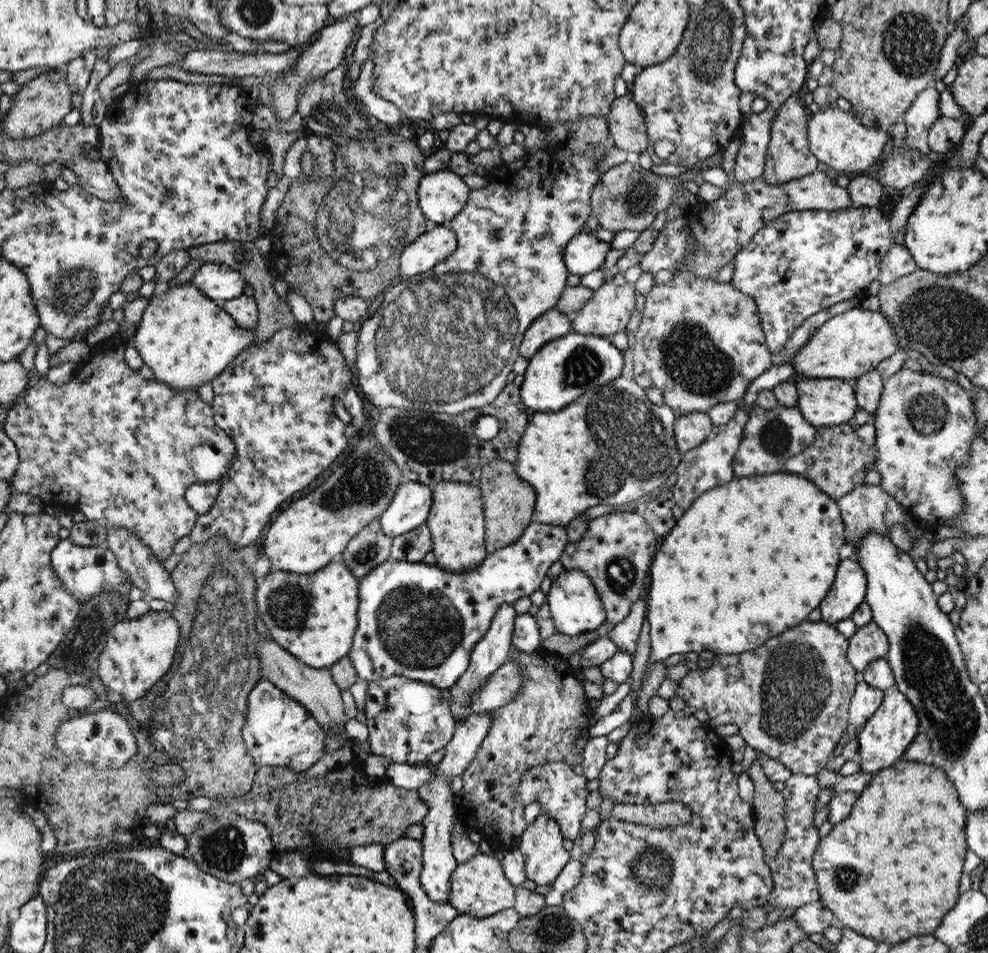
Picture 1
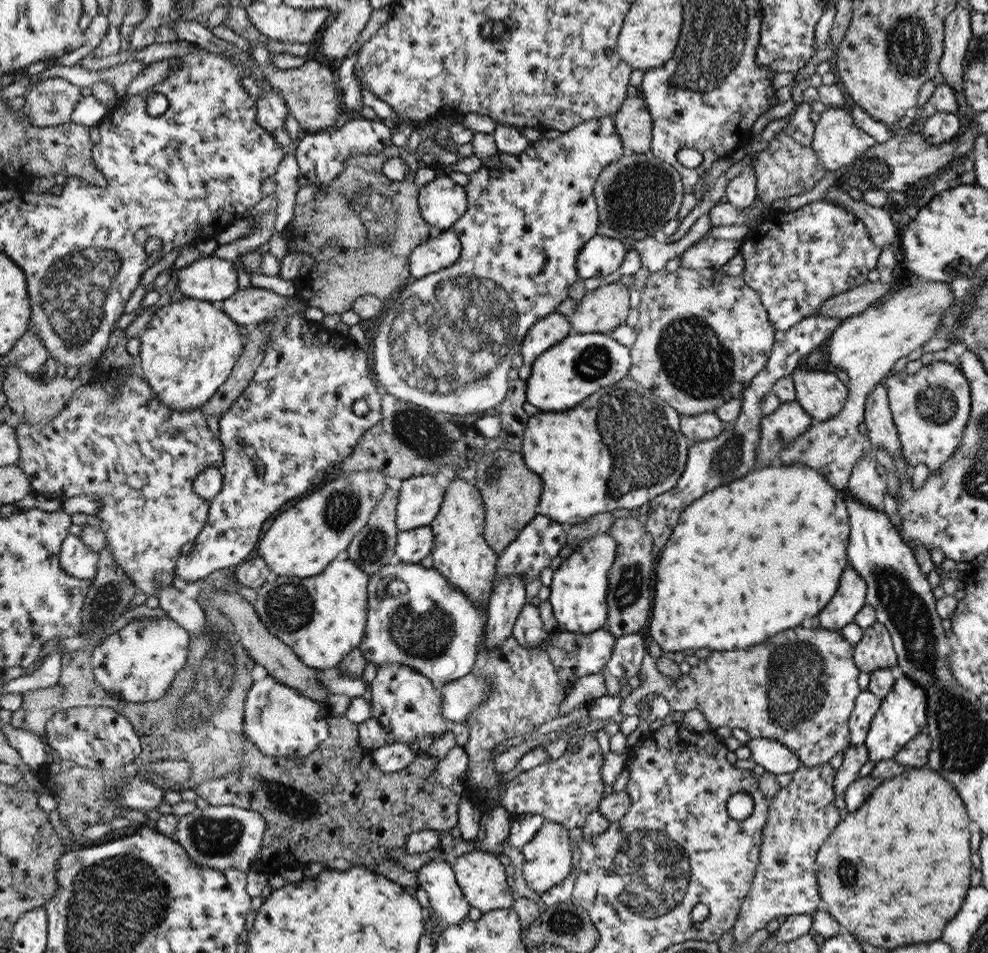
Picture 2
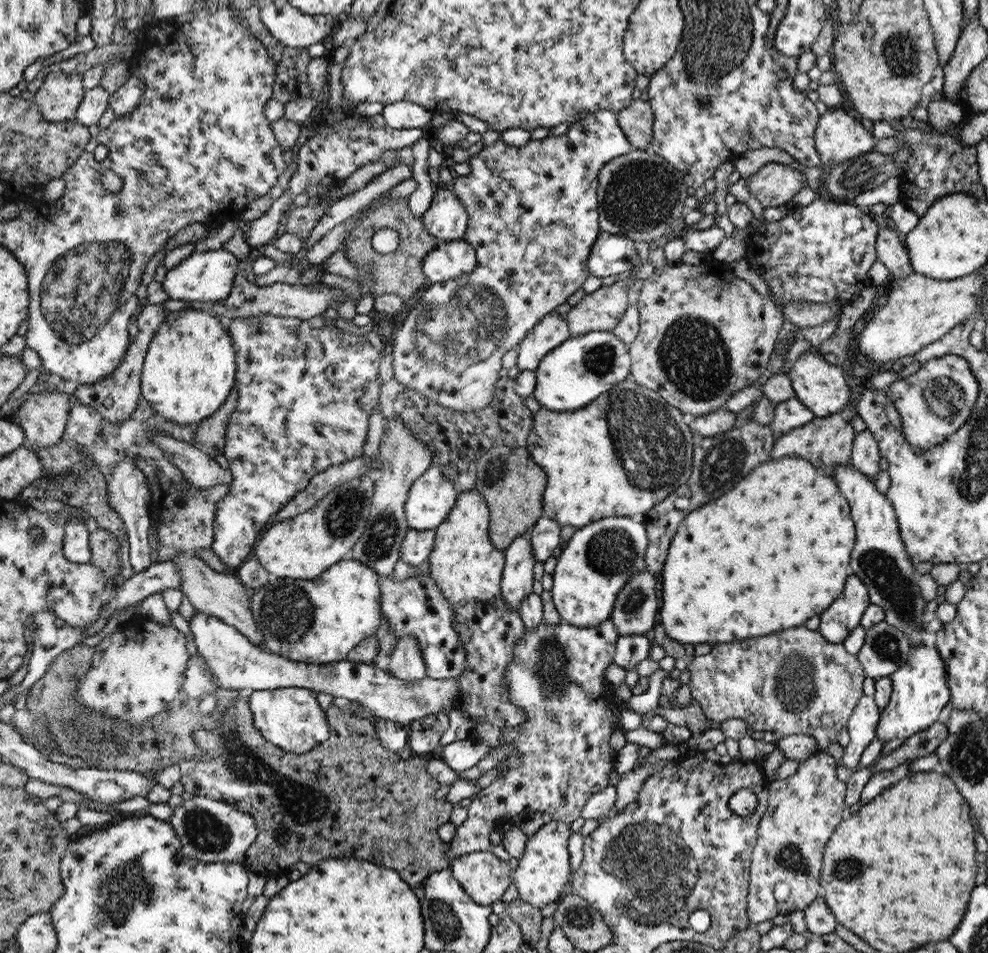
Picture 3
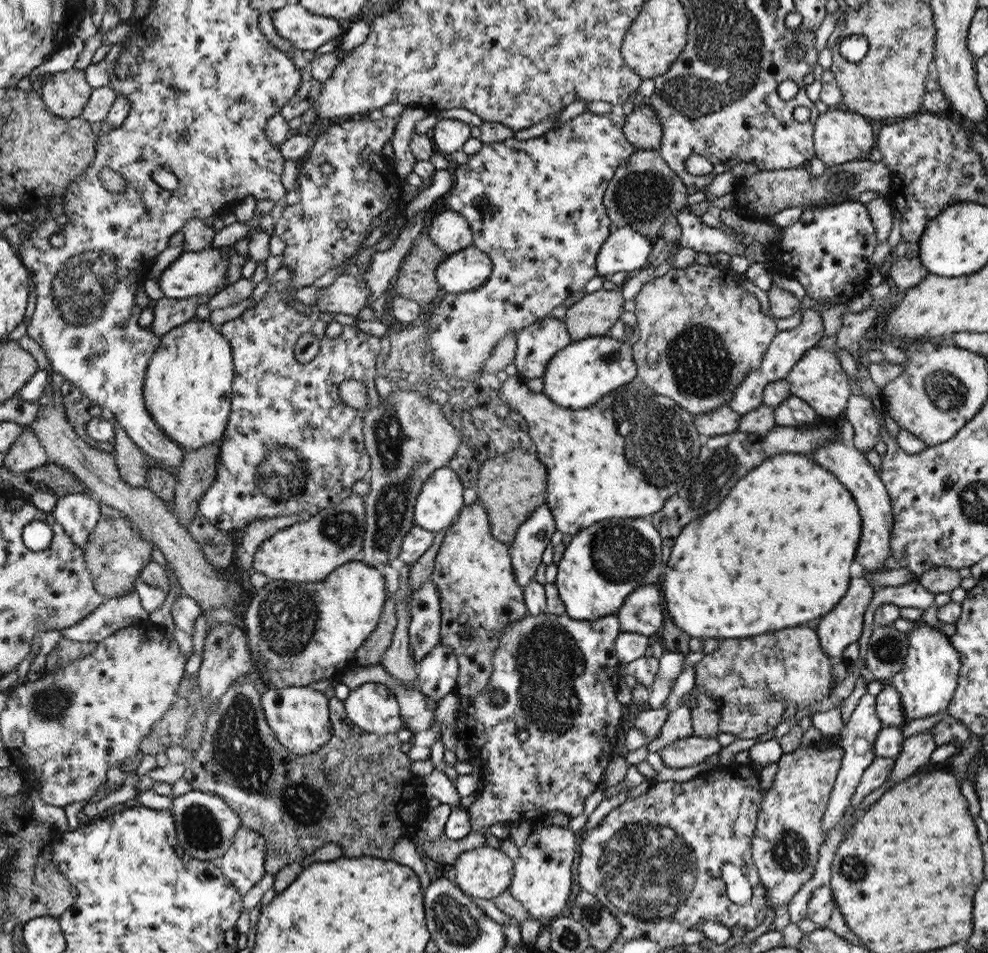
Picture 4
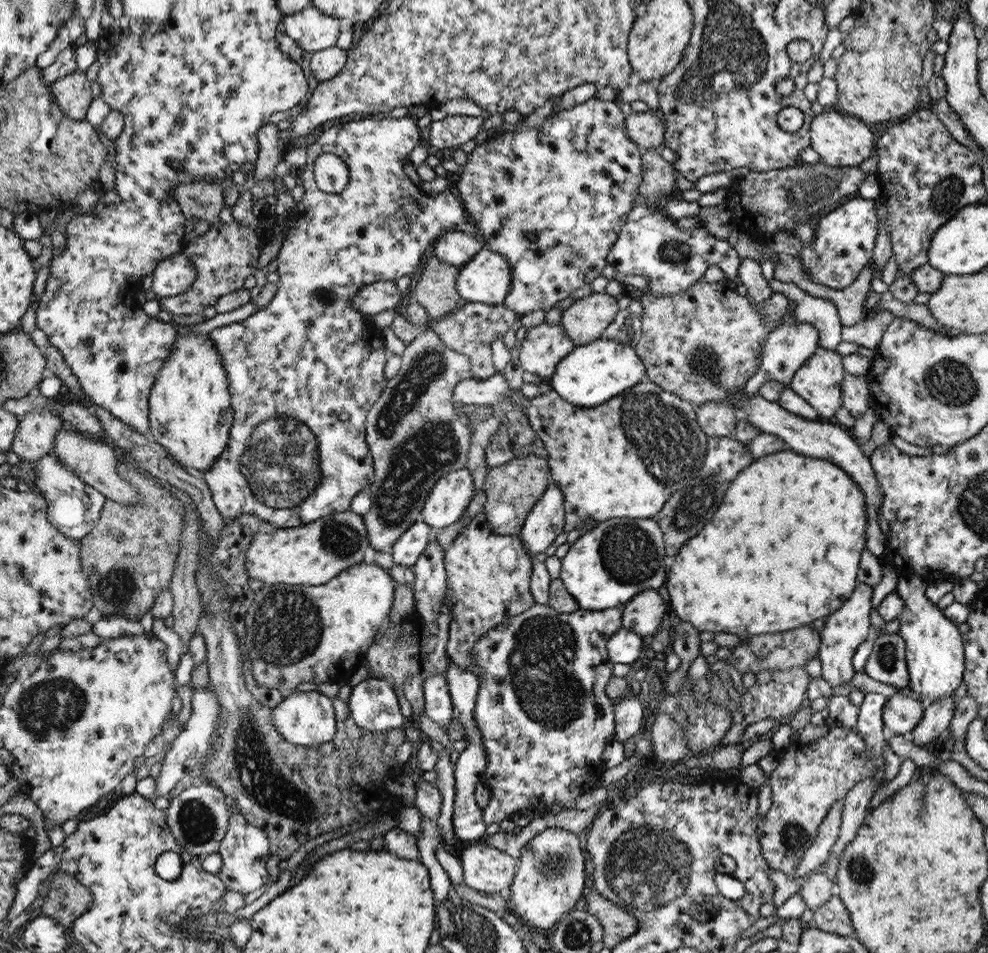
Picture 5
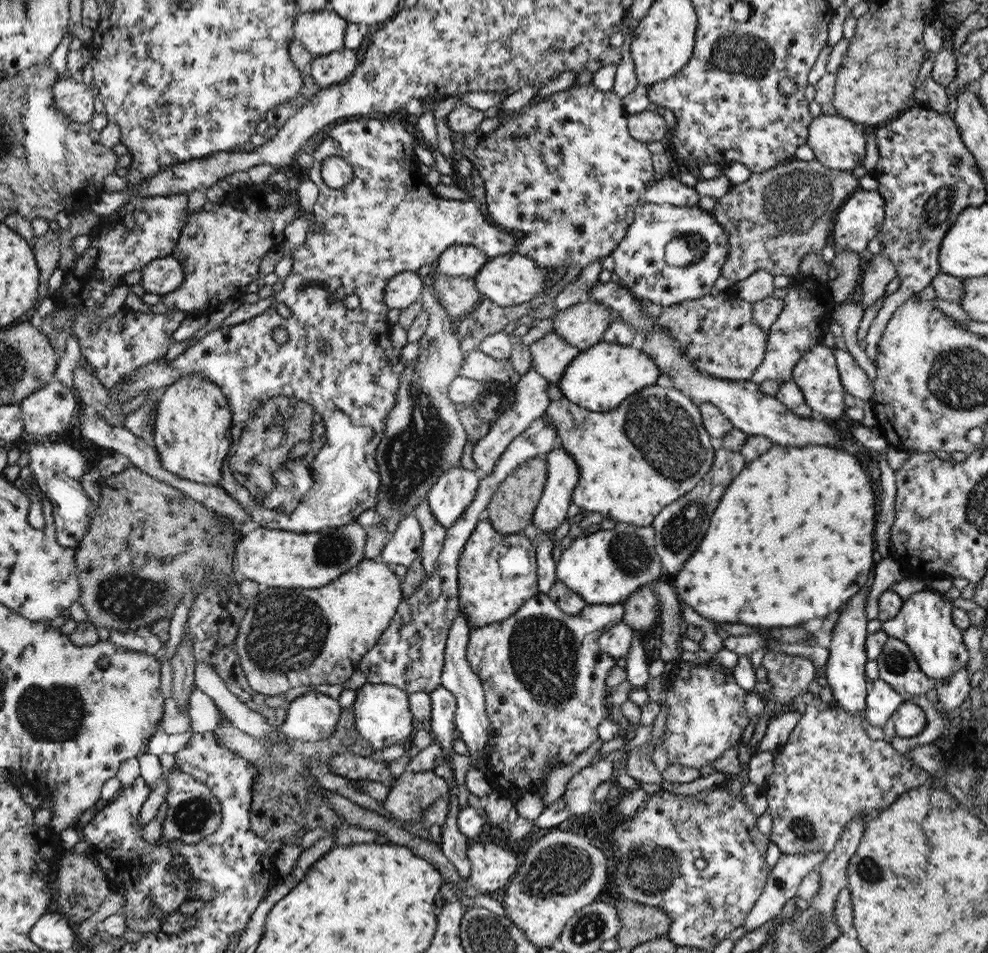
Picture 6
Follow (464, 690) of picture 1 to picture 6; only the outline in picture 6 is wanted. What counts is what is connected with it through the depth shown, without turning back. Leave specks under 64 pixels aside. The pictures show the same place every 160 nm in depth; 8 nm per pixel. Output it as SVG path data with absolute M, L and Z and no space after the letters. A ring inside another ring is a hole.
M561 445L544 456L547 463L547 484L534 512L538 532L552 532L566 520L570 498L579 484L578 461Z

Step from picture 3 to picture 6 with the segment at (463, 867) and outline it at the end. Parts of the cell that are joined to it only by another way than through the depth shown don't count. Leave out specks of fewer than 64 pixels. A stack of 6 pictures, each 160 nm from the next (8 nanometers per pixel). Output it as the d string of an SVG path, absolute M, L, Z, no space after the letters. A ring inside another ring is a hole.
M476 844L468 850L471 862L469 880L481 892L500 890L514 876L516 856L494 844Z

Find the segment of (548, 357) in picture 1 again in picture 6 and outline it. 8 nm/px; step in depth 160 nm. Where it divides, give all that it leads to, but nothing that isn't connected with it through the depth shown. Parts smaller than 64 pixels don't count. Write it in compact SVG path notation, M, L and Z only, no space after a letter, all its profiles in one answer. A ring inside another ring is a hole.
M602 340L583 351L584 356L580 356L580 360L568 368L568 380L564 380L564 384L558 382L557 386L569 401L591 409L592 412L611 411L635 392L658 384L662 377L659 365L637 345L621 345Z

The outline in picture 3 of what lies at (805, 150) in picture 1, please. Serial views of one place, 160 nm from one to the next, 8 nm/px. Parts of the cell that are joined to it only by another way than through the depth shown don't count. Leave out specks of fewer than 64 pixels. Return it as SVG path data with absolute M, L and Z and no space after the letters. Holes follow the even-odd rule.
M774 162L766 164L746 180L752 196L764 209L785 206L807 183L804 172Z

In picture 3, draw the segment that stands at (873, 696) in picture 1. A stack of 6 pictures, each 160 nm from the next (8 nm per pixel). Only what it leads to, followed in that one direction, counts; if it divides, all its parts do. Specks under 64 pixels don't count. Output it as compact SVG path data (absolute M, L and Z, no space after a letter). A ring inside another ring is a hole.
M864 696L854 707L851 722L847 724L850 742L841 758L852 774L860 769L860 760L866 747L877 738L876 727L881 710L872 696Z

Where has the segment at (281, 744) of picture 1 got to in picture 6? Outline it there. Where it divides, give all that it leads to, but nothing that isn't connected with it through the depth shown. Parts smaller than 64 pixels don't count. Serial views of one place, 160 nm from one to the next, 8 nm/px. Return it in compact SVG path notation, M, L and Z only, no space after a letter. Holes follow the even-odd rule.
M309 691L286 705L286 716L280 730L289 739L316 742L330 737L338 720L338 699Z

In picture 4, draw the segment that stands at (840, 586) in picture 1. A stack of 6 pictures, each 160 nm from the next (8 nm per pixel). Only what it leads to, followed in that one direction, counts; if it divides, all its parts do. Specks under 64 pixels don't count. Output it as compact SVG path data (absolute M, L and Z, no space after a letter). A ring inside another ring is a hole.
M855 578L851 580L851 588L847 591L847 594L843 596L843 600L838 602L836 606L828 612L820 620L816 632L819 636L819 642L822 646L822 650L827 654L834 662L842 661L844 650L850 646L859 642L862 635L862 618L864 618L864 612L870 604L874 596L874 585L870 586L864 578Z

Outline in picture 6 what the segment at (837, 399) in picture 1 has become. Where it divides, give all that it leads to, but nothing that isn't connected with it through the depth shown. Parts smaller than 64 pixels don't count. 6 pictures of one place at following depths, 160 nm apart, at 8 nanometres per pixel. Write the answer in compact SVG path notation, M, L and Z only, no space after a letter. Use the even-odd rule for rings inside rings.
M824 344L814 345L794 365L791 380L802 389L807 404L820 419L840 418L844 414L844 384L840 384L838 361L835 351Z

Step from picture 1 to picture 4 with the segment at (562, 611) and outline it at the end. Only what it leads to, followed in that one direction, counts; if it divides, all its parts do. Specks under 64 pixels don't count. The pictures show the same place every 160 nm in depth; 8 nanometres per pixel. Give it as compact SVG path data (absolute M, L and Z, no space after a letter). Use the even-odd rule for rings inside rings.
M611 518L601 520L591 527L585 528L572 536L565 546L563 558L557 563L555 585L559 599L564 603L565 614L575 620L596 621L609 615L617 615L628 595L635 588L647 584L656 584L662 568L666 568L663 560L663 539L659 529L649 518Z

